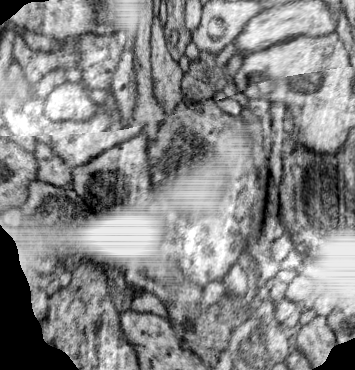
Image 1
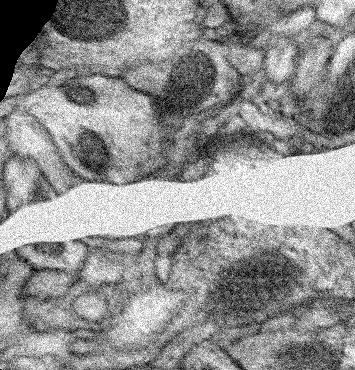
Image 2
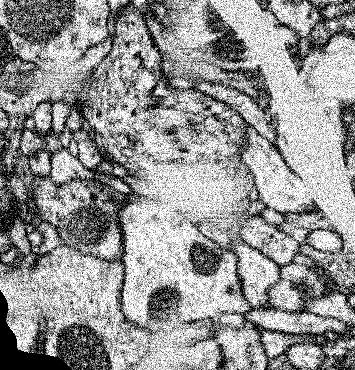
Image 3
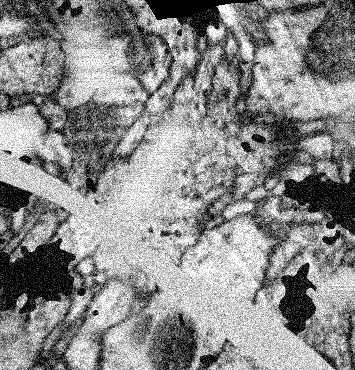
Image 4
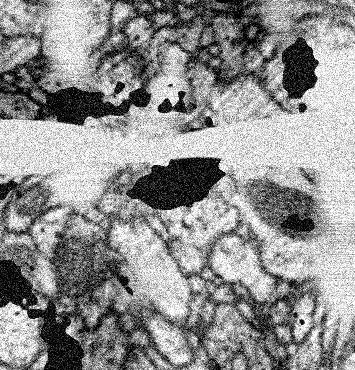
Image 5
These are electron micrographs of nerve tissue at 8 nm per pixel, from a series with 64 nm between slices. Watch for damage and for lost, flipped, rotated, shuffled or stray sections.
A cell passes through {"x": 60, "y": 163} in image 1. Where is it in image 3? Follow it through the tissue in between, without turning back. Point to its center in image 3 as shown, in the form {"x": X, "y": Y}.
{"x": 292, "y": 8}

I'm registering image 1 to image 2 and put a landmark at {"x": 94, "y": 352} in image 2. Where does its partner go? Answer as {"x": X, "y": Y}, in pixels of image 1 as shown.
{"x": 151, "y": 18}

